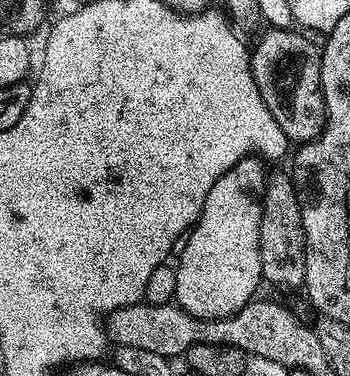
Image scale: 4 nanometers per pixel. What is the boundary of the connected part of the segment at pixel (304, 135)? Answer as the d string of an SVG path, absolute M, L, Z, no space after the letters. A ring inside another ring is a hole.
M272 27L263 30L261 35L262 40L256 45L253 44L250 51L251 72L254 74L256 85L259 86L260 96L263 97L268 107L268 113L272 113L278 124L282 126L287 140L294 142L295 139L295 144L298 145L311 143L322 134L322 129L326 125L326 103L322 99L322 82L320 81L322 53L319 44L317 42L314 44L309 34L298 29ZM297 67L298 72L294 75L294 88L289 89L288 99L298 99L298 111L302 111L306 119L302 119L302 123L298 123L298 119L290 123L290 119L282 119L282 111L287 104L278 100L278 95L287 94L282 79L288 78Z

